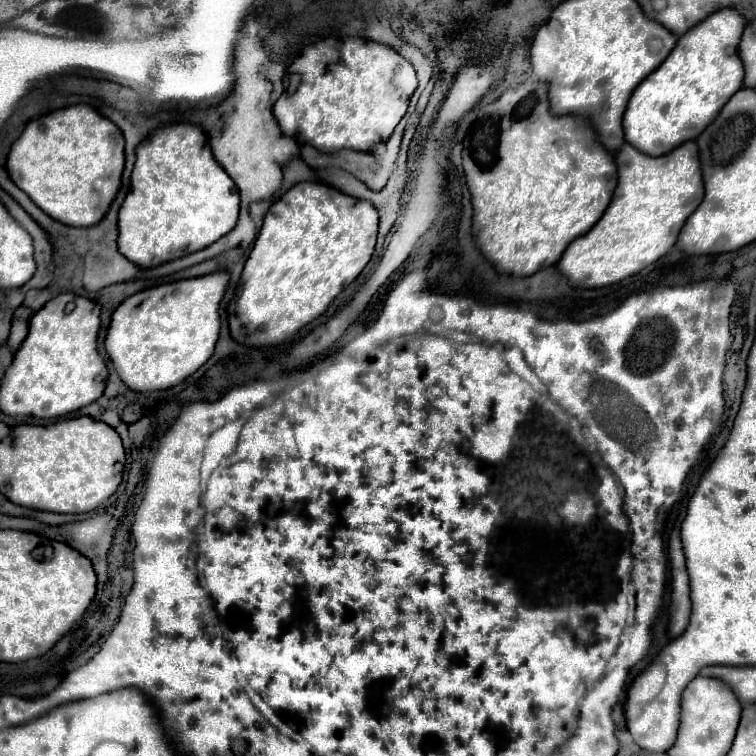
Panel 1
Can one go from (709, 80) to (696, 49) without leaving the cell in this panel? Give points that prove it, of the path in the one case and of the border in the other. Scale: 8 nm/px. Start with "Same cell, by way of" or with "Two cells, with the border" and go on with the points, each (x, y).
Same cell, by way of (708, 69), (709, 49)

